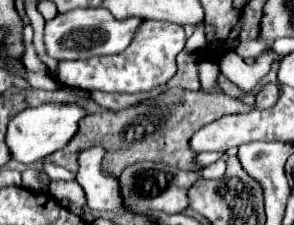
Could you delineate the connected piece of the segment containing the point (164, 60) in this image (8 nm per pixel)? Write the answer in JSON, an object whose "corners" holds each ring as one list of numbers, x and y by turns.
{"corners":[[142,21,134,41,124,53,100,55,86,61,62,61,58,63,58,81,70,89,108,91,108,93,140,93,150,91,156,85,164,85,176,73,176,55,184,49,186,35,180,25,164,21]]}

